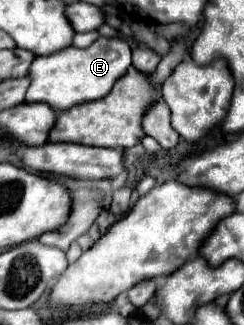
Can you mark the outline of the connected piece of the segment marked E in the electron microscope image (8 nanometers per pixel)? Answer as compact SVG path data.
M98 37L90 47L78 49L74 45L52 53L36 57L30 67L30 87L26 93L26 101L44 101L56 111L70 109L74 105L102 99L110 93L114 83L128 71L132 45L122 37Z

